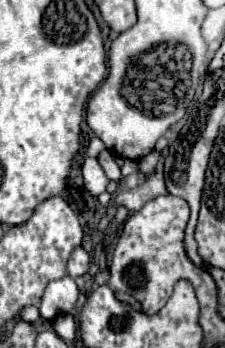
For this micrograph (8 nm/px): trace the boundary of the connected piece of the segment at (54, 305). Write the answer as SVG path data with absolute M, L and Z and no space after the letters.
M64 275L64 277L48 283L48 287L42 295L40 315L42 315L42 319L52 321L56 315L72 313L76 301L78 301L78 285L72 277Z

